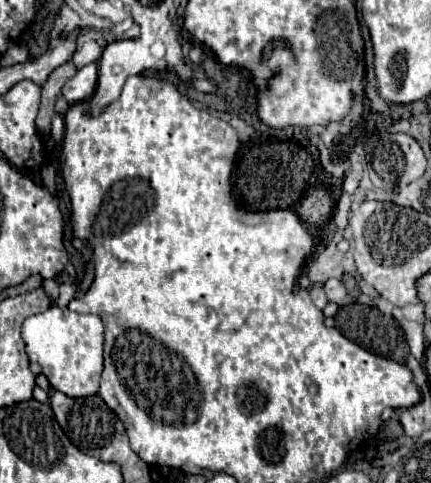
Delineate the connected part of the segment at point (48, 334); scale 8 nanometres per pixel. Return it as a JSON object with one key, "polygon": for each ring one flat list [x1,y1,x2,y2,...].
{"polygon":[[54,303,46,311,36,313,24,321,22,339,30,359,40,363,42,373,48,377,54,389,66,393,68,397,88,397,90,393,98,393,104,363,104,325,98,315,78,315,68,307]]}

